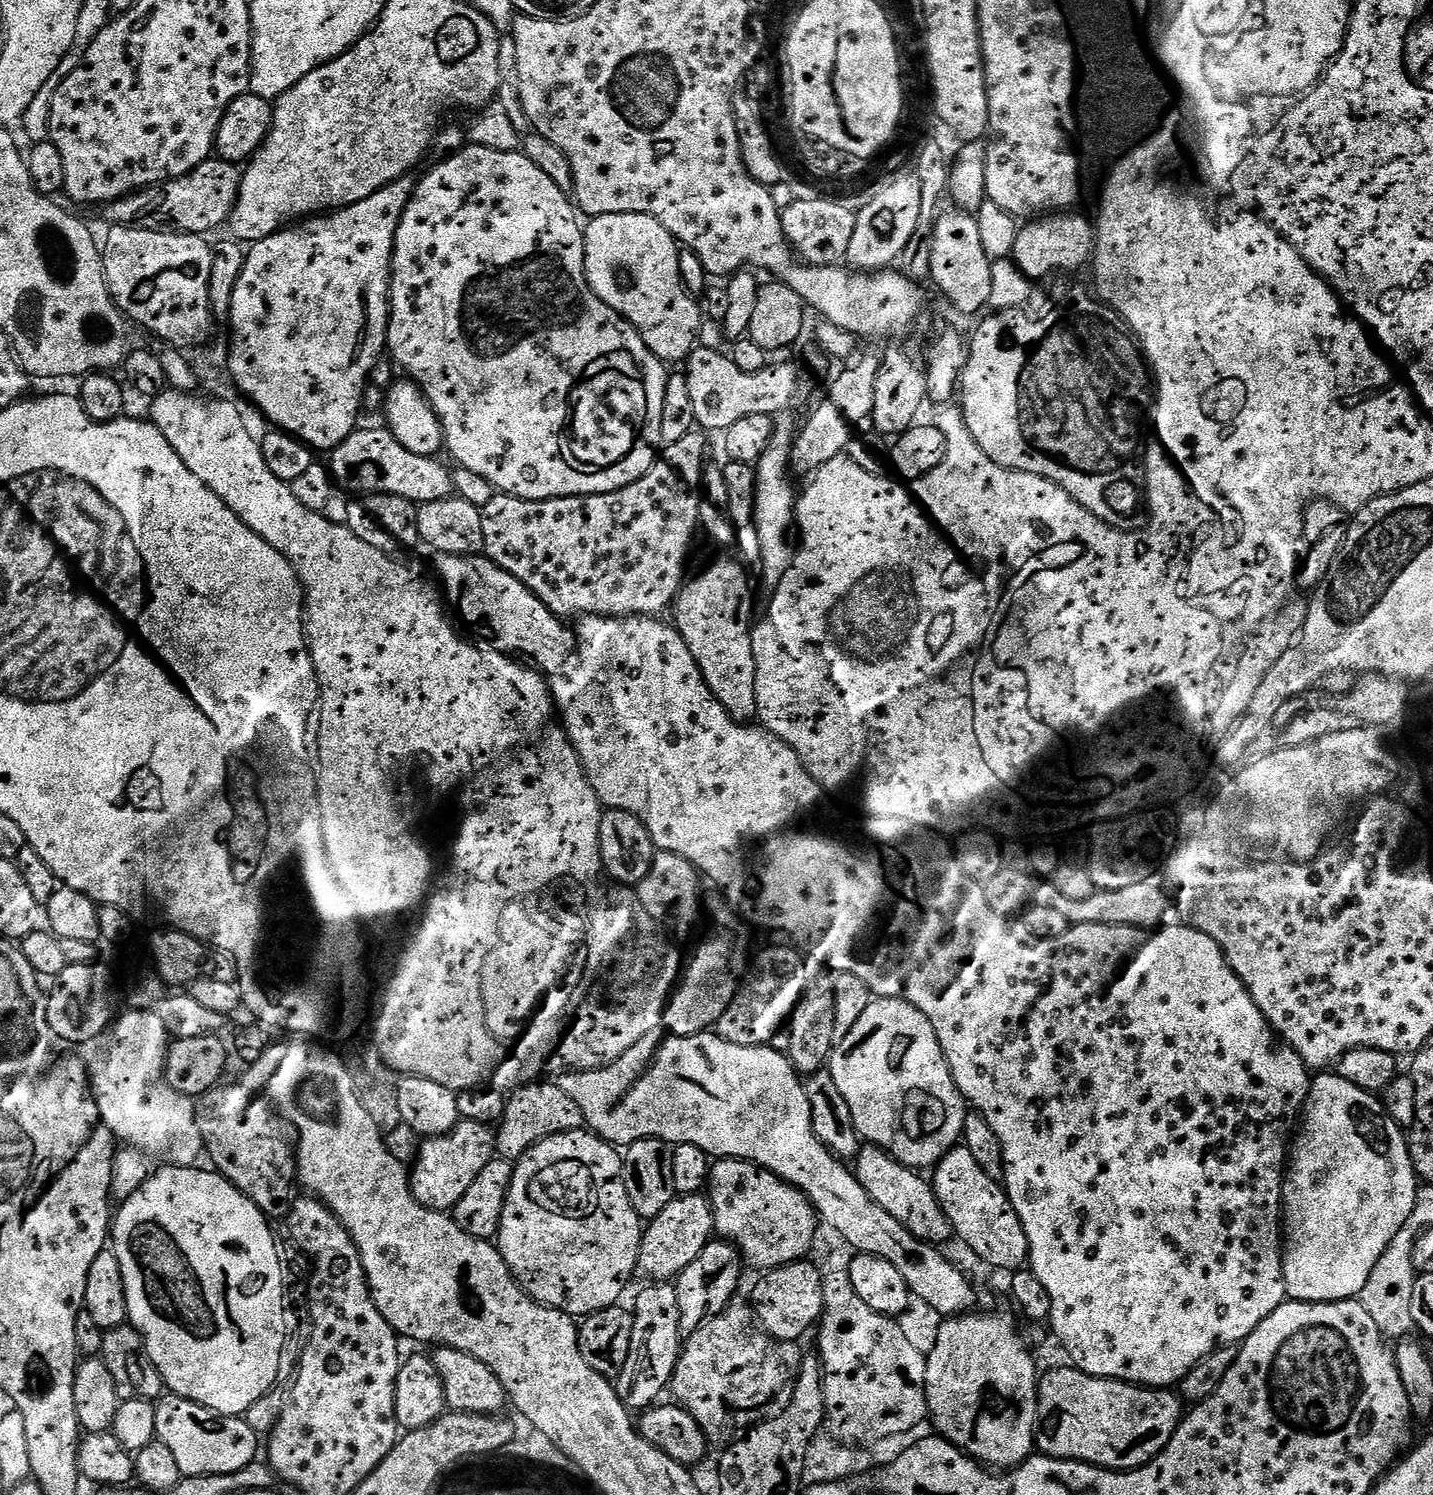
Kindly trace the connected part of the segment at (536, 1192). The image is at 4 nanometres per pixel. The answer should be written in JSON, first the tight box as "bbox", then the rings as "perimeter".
{"bbox":[498,1130,642,1318],"perimeter":[[[591,1130],[559,1132],[553,1136],[548,1136],[542,1142],[538,1142],[523,1158],[515,1161],[506,1206],[502,1210],[498,1247],[517,1284],[540,1304],[545,1304],[547,1308],[557,1308],[559,1312],[564,1312],[573,1318],[593,1316],[596,1312],[617,1307],[621,1303],[620,1295],[627,1290],[628,1283],[632,1280],[632,1275],[634,1277],[637,1275],[640,1263],[641,1235],[642,1217],[634,1210],[634,1206],[626,1194],[624,1161],[621,1153],[613,1145],[605,1142],[602,1137],[597,1136],[595,1132]]]}

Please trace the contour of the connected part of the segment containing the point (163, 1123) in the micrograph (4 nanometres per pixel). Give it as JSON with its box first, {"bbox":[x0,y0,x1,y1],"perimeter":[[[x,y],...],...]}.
{"bbox":[82,1010,205,1168],"perimeter":[[[128,1010],[113,1023],[111,1029],[99,1040],[91,1040],[82,1046],[82,1059],[92,1081],[92,1093],[100,1110],[103,1127],[109,1128],[117,1141],[126,1143],[135,1151],[144,1153],[153,1161],[161,1160],[164,1166],[191,1168],[201,1163],[205,1145],[196,1121],[197,1101],[191,1096],[178,1094],[168,1085],[164,1067],[168,1061],[170,1035],[162,1022],[159,1011]]]}

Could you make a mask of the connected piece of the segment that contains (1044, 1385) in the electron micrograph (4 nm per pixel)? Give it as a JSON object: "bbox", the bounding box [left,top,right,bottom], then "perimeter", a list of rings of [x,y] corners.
{"bbox":[1036,1366,1186,1472],"perimeter":[[[1075,1366],[1067,1367],[1056,1368],[1045,1376],[1043,1373],[1038,1380],[1036,1448],[1043,1455],[1056,1460],[1080,1460],[1098,1468],[1111,1468],[1113,1472],[1130,1472],[1134,1468],[1143,1468],[1164,1451],[1186,1412],[1175,1391],[1126,1384],[1122,1380],[1103,1380],[1100,1376],[1088,1376]]]}

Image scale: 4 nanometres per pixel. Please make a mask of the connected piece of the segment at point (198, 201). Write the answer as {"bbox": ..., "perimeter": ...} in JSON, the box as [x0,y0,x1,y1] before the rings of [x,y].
{"bbox":[106,158,242,236],"perimeter":[[[219,158],[203,160],[190,174],[182,178],[168,180],[164,184],[155,184],[153,188],[142,188],[133,192],[131,196],[125,196],[123,200],[114,200],[107,205],[106,212],[116,226],[135,226],[151,232],[181,232],[187,236],[204,236],[215,228],[220,228],[232,219],[232,211],[236,205],[236,199],[240,193],[240,178],[242,168],[239,164],[231,164]]]}

